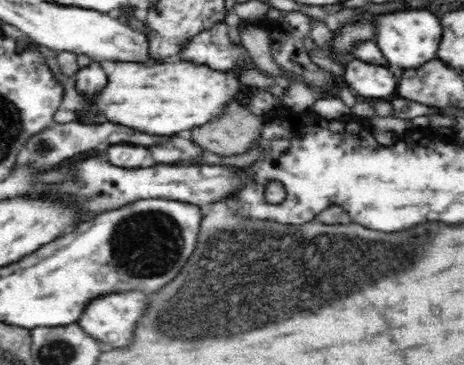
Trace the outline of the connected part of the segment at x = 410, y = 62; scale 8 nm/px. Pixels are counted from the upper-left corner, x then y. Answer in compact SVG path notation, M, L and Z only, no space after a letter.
M426 10L378 14L374 20L374 28L376 28L376 44L382 50L384 58L400 68L418 68L424 62L432 60L438 50L438 38L442 38L440 20Z

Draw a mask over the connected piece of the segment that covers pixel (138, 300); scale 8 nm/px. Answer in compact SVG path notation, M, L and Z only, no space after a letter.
M128 290L128 292L112 292L108 296L102 298L94 298L86 310L82 311L77 324L80 328L91 336L94 340L106 342L112 348L118 346L128 346L132 342L132 332L134 326L138 322L138 318L142 316L142 310L146 308L146 296L140 290Z

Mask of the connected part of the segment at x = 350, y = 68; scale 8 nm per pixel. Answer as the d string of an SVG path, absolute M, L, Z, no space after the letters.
M359 59L345 64L345 75L341 80L353 93L356 90L360 96L368 96L368 98L392 96L397 92L396 86L398 86L394 74L388 68L366 64Z

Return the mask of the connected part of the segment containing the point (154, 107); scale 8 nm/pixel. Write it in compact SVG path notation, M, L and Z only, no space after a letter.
M105 62L104 69L108 75L108 84L100 92L100 98L94 98L92 102L86 102L76 90L75 74L65 78L63 98L54 118L56 125L78 121L80 110L94 108L100 112L100 118L136 128L140 132L168 137L176 132L187 134L193 128L208 125L222 116L226 104L234 102L240 92L239 72L218 72L194 62L158 62L156 66L138 62Z

